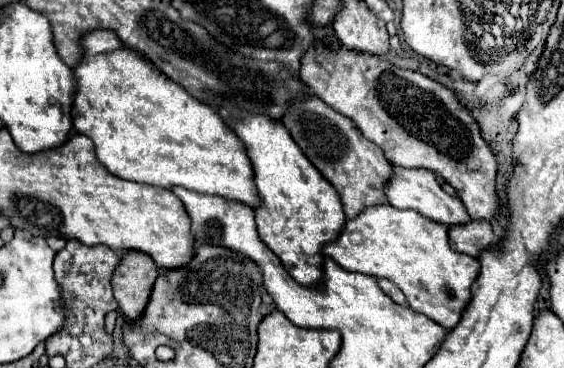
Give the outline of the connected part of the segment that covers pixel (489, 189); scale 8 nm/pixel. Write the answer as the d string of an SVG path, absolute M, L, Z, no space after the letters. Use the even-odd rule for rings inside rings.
M321 43L315 45L315 51L307 51L303 55L299 75L307 83L311 93L323 99L337 113L353 119L361 129L361 133L369 141L377 143L391 163L403 169L429 169L433 173L439 173L457 191L459 199L463 201L473 221L477 219L491 221L493 217L497 217L497 211L495 211L499 209L499 195L497 195L497 181L495 181L497 161L491 153L491 147L481 137L479 123L469 115L463 101L449 87L417 71L401 69L389 63L385 57L351 51L345 47L339 47L335 51Z

